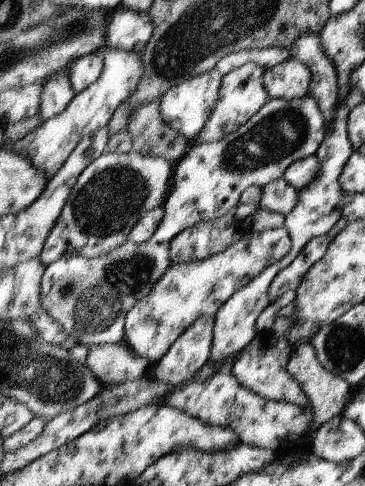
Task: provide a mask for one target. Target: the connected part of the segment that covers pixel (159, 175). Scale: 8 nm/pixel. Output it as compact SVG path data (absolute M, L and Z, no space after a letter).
M131 150L127 153L104 152L79 176L75 188L71 190L67 204L64 205L63 213L60 214L56 226L52 229L51 236L46 239L40 262L44 266L50 266L53 262L64 257L82 255L86 258L94 258L108 254L110 250L116 249L129 239L131 230L136 222L143 218L144 214L154 210L167 200L168 188L172 180L172 164L166 158L158 156L143 156L139 151Z

